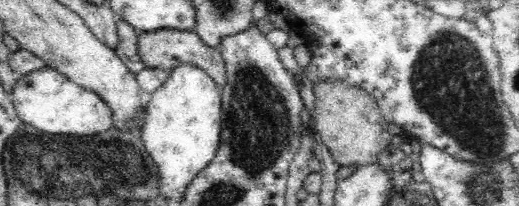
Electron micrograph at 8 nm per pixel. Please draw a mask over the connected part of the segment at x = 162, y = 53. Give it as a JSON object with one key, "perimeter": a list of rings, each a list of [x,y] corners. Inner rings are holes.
{"perimeter":[[[162,28],[162,30],[150,30],[150,32],[138,31],[138,56],[148,69],[162,69],[170,72],[181,65],[196,66],[210,75],[219,88],[226,84],[226,66],[222,59],[222,52],[218,48],[210,48],[202,42],[195,30],[174,30]]]}

